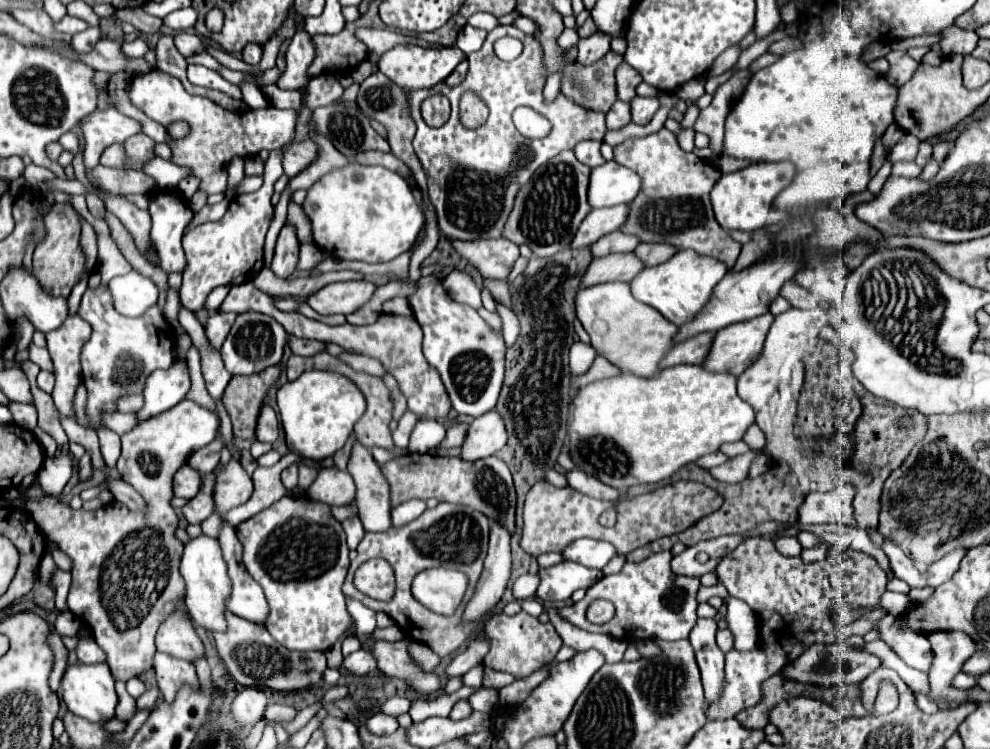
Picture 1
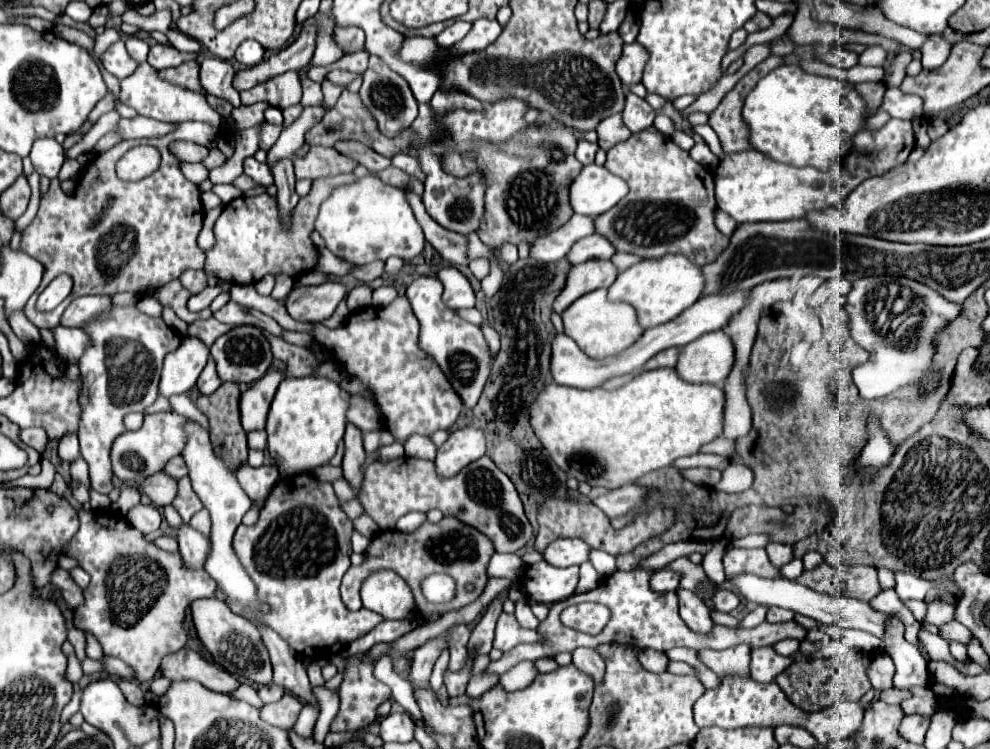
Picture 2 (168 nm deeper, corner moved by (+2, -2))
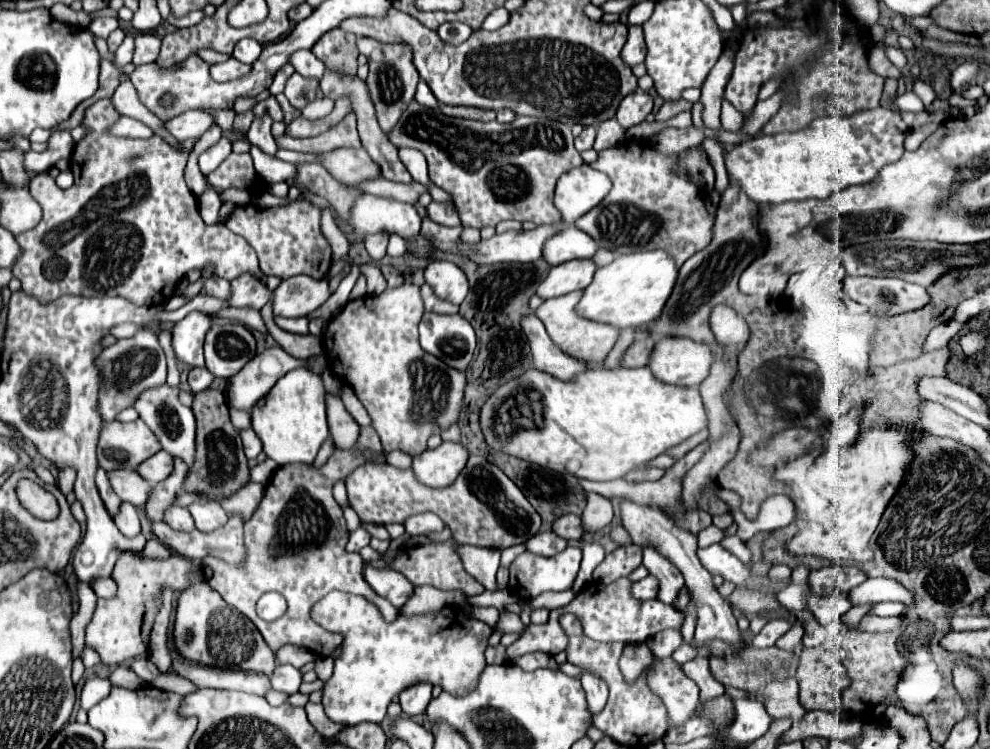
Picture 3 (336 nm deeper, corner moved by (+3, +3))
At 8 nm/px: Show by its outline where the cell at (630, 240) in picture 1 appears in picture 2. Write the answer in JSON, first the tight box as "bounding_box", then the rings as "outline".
{"bounding_box":[567,234,615,264],"outline":[[[595,234],[575,242],[575,248],[571,248],[571,252],[567,254],[567,260],[571,260],[571,264],[581,264],[587,260],[607,260],[615,252],[615,246],[605,236]]]}

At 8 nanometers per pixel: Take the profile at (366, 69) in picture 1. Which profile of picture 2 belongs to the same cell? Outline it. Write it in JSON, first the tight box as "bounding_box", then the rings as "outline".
{"bounding_box":[325,70,359,86],"outline":[[[331,70],[325,78],[331,80],[331,82],[335,82],[335,84],[349,86],[355,78],[359,78],[359,74],[353,74],[353,72],[347,72],[347,70]]]}

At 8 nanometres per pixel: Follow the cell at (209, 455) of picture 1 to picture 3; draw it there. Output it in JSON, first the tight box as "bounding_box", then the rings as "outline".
{"bounding_box":[136,451,172,483],"outline":[[[158,451],[156,455],[152,455],[144,463],[140,463],[140,467],[136,467],[136,473],[150,483],[158,483],[158,481],[166,479],[166,475],[170,475],[170,471],[172,471],[172,455],[166,451]]]}

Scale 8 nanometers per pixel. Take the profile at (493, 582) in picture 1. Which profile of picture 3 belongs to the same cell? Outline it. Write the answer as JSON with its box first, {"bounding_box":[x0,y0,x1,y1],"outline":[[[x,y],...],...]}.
{"bounding_box":[400,683,432,717],"outline":[[[418,683],[414,687],[408,687],[408,691],[402,691],[400,705],[406,717],[422,715],[432,699],[432,687],[430,683]]]}

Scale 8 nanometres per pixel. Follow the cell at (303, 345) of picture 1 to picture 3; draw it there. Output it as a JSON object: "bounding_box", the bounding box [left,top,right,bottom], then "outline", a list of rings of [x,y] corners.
{"bounding_box":[228,273,272,309],"outline":[[[244,273],[244,275],[236,277],[230,283],[232,283],[232,297],[230,297],[228,303],[232,307],[254,307],[254,309],[260,309],[272,297],[270,289],[266,287],[266,279],[258,279],[252,273]]]}

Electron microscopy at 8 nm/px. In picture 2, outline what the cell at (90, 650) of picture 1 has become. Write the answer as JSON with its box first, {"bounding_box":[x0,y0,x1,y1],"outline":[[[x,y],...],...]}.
{"bounding_box":[101,656,131,680],"outline":[[[103,656],[101,662],[103,662],[103,670],[109,676],[113,676],[113,678],[119,676],[119,680],[131,680],[131,668],[127,668],[121,660],[117,660],[113,656]]]}

